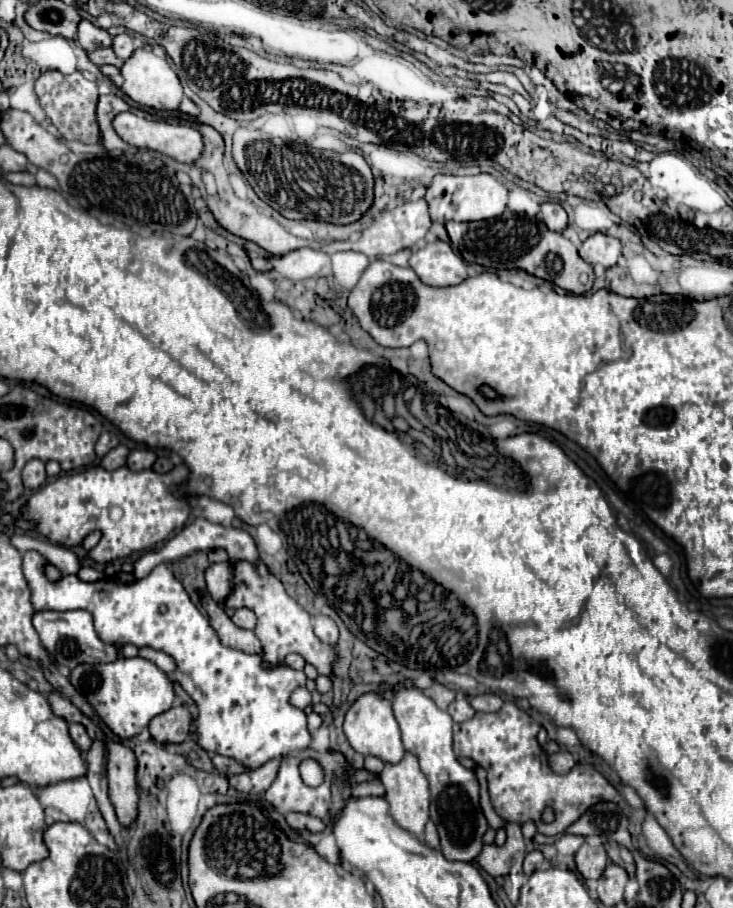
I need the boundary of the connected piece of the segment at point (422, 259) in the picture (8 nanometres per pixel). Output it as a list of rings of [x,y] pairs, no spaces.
[[[442,240],[414,250],[410,256],[410,268],[428,286],[454,286],[468,278],[466,262]]]

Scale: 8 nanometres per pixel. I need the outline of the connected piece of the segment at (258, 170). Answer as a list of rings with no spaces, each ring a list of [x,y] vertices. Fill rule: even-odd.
[[[238,128],[234,134],[234,160],[260,200],[290,220],[320,220],[320,222],[358,222],[374,204],[374,176],[366,160],[358,152],[330,152],[330,150],[302,150],[280,138],[268,138],[260,130]]]

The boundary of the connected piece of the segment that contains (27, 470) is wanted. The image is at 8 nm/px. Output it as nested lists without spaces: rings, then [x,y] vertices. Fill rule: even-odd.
[[[38,458],[30,460],[30,462],[24,466],[24,470],[22,470],[22,482],[24,482],[24,486],[30,488],[30,490],[40,488],[40,486],[46,482],[44,462],[38,460]]]

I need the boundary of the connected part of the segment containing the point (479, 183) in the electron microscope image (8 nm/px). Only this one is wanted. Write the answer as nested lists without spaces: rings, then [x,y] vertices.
[[[436,174],[424,198],[428,200],[434,222],[448,222],[448,220],[472,222],[502,216],[508,202],[508,188],[490,174],[476,174],[476,176]]]

